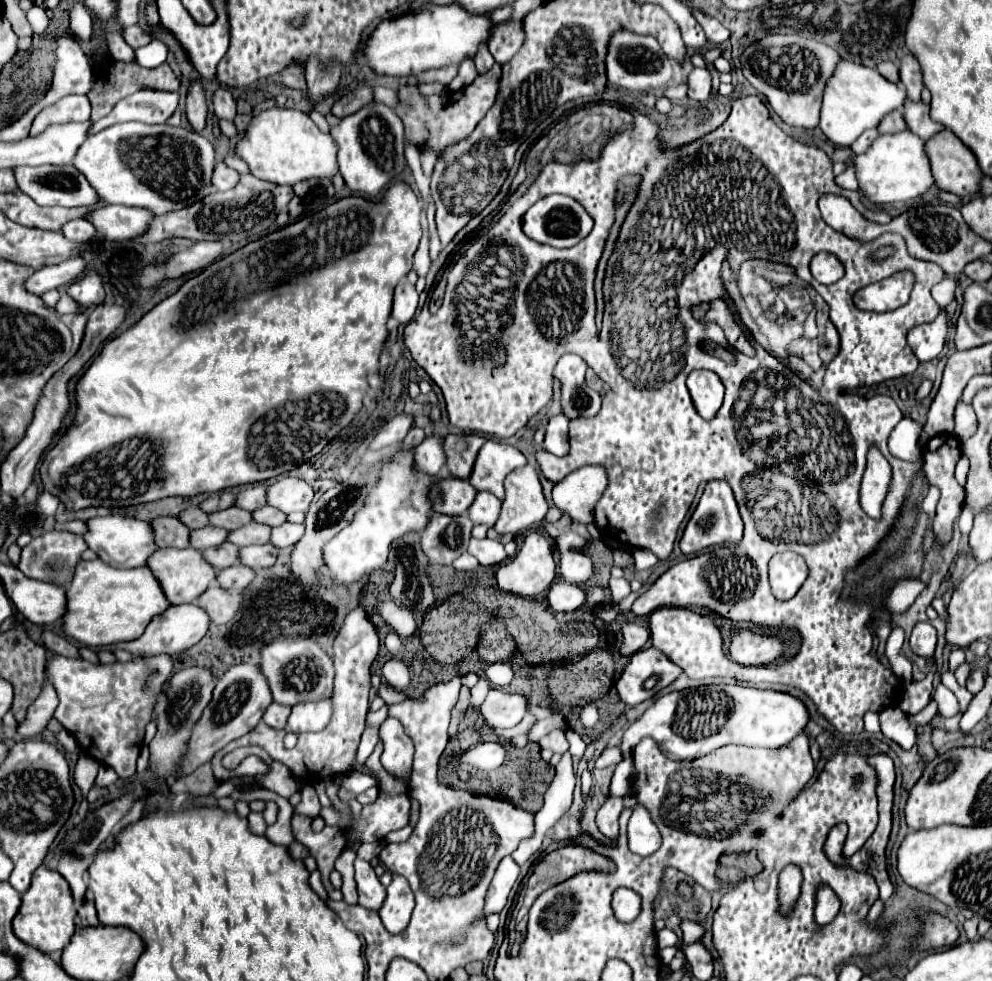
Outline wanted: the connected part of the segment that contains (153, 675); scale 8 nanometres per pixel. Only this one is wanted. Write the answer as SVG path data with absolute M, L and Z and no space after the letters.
M56 655L48 665L46 665L46 673L50 677L50 681L56 687L60 705L54 711L54 719L58 719L62 723L62 727L72 733L76 737L76 741L80 743L80 749L94 757L100 763L110 765L120 777L132 777L136 773L136 759L140 755L140 747L144 741L144 729L146 725L152 721L152 713L156 707L156 701L160 697L160 693L164 693L166 683L170 681L172 673L174 673L174 661L170 655L152 655L152 657L138 657L134 661L122 663L90 663L82 657L64 657L64 655Z

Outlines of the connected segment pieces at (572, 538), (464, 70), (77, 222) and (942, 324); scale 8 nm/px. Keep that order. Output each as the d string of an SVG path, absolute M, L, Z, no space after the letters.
M564 533L560 537L556 537L556 545L560 551L566 551L566 549L582 549L586 545L586 539L580 537L578 533Z
M466 61L466 63L460 63L460 69L458 69L458 75L456 79L448 85L452 91L458 91L458 89L464 89L468 87L474 79L478 77L476 73L476 67L474 67L474 61Z
M74 219L62 225L62 235L70 241L88 241L92 235L96 235L96 229L92 223L82 221L82 219Z
M942 308L935 321L910 331L908 345L912 347L914 355L920 361L928 361L942 353L946 337L948 337L948 313Z

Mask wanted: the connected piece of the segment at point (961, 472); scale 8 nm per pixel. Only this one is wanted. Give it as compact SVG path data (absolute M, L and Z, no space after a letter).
M961 455L955 468L955 477L958 483L964 487L967 482L967 474L969 471L969 461L965 455Z

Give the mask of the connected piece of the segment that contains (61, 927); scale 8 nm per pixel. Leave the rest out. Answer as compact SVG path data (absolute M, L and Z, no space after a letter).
M44 865L38 867L32 877L30 889L22 895L22 905L12 921L12 927L16 937L44 953L62 951L76 931L76 907L68 881L58 871L50 871Z

